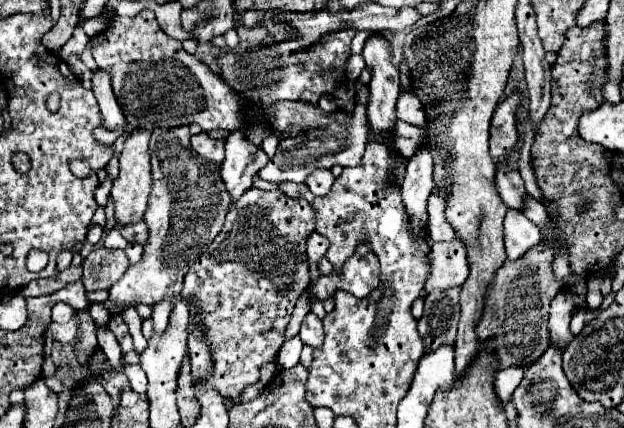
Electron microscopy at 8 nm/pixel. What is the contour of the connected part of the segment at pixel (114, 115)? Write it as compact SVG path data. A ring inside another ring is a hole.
M97 72L93 76L93 94L99 102L101 108L101 118L103 118L103 128L107 130L117 130L117 128L125 128L125 116L113 96L113 90L109 88L109 74L105 72Z

